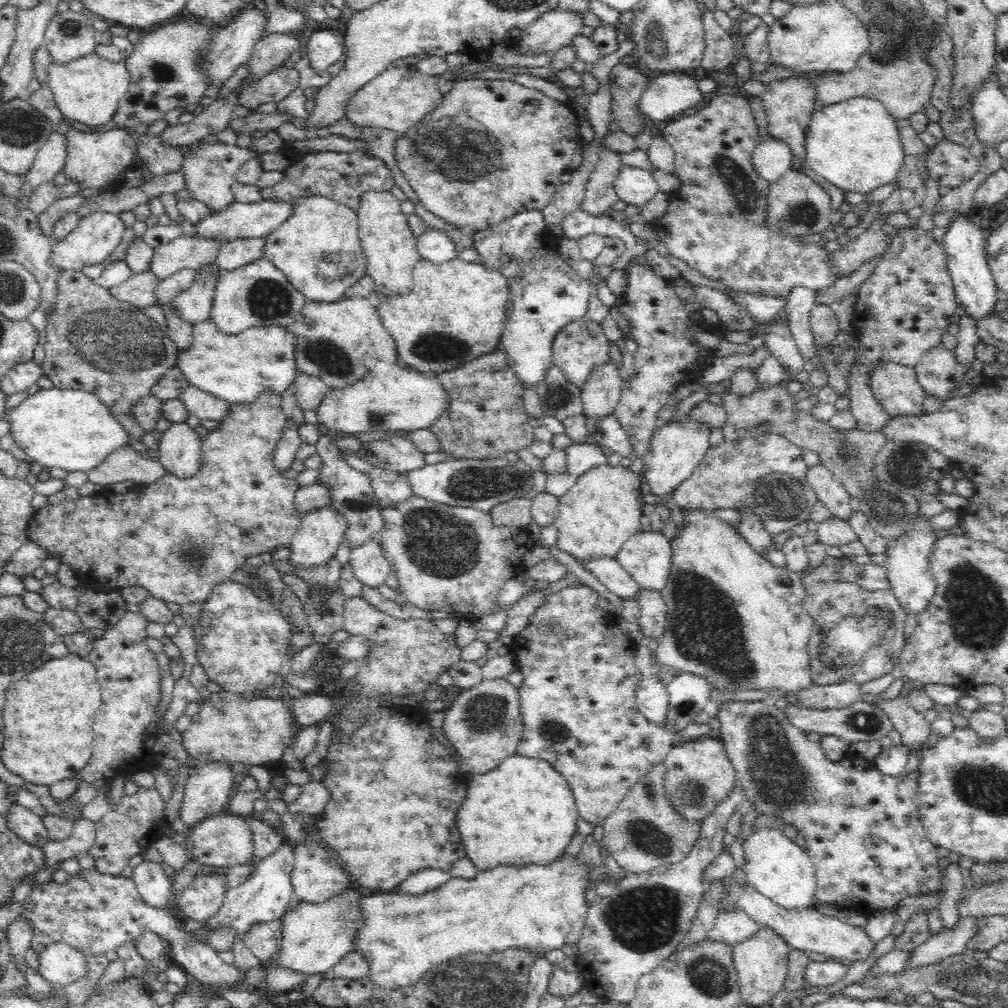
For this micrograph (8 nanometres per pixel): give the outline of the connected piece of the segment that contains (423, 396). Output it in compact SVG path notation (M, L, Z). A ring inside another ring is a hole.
M376 364L362 380L342 389L332 389L316 410L319 424L330 431L354 435L370 431L415 431L430 429L449 408L448 394L435 373L406 372L396 364Z

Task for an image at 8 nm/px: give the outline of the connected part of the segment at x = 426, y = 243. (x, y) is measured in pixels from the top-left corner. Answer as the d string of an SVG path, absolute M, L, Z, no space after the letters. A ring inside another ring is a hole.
M429 228L417 237L419 255L424 260L436 264L454 260L457 257L457 250L450 237L436 229Z

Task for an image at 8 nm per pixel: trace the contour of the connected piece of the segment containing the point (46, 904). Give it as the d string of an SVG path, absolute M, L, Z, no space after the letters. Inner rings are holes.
M82 869L78 873L71 874L64 884L57 884L54 881L47 884L36 884L32 886L32 892L24 901L24 912L21 916L26 921L30 921L34 927L34 938L32 938L31 946L38 955L53 943L68 944L86 958L106 955L108 952L117 951L125 943L136 941L144 932L154 932L168 946L167 957L171 957L172 960L179 963L187 973L194 976L203 985L213 989L227 989L226 986L229 986L234 990L232 986L238 985L246 973L233 965L224 964L218 956L219 952L211 945L199 942L193 938L193 934L185 932L179 925L180 919L174 918L167 907L156 908L145 904L139 896L135 883L122 875L107 875L98 872L97 869Z

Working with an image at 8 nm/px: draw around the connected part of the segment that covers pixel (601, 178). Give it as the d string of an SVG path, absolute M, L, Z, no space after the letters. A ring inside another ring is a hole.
M602 149L602 156L586 184L585 198L580 205L582 211L592 216L609 216L610 208L619 201L615 184L623 167L620 152Z

